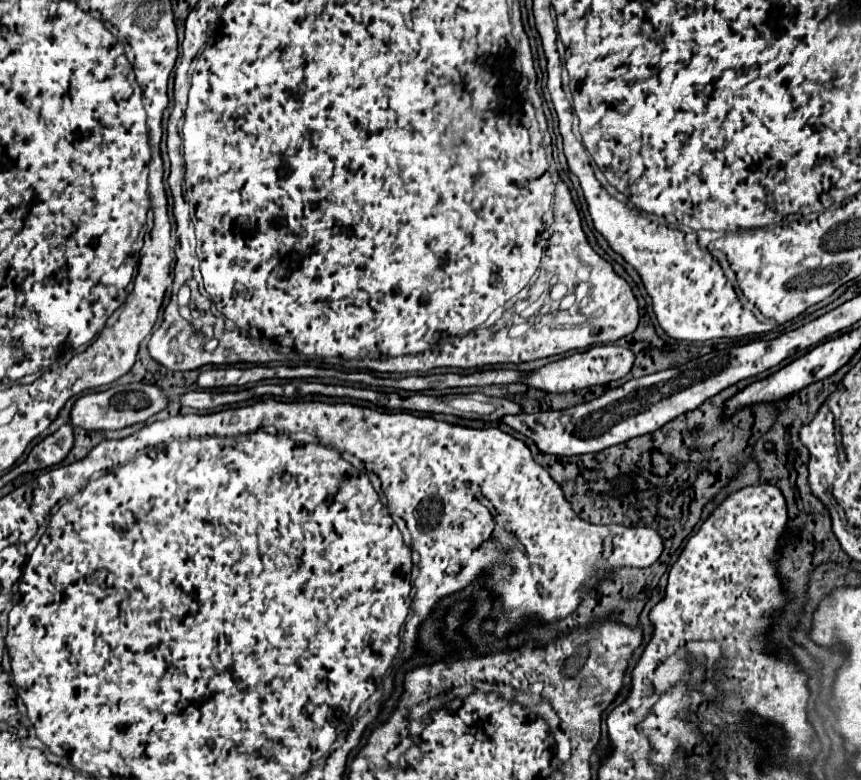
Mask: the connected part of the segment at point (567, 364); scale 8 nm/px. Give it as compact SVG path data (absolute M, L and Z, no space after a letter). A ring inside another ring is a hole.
M602 344L602 346L592 346L590 350L560 358L556 362L546 364L540 370L530 372L524 378L524 384L540 388L544 392L570 392L586 386L596 386L596 384L608 384L612 380L624 378L634 364L634 352L624 348L624 346L614 346L614 344Z

